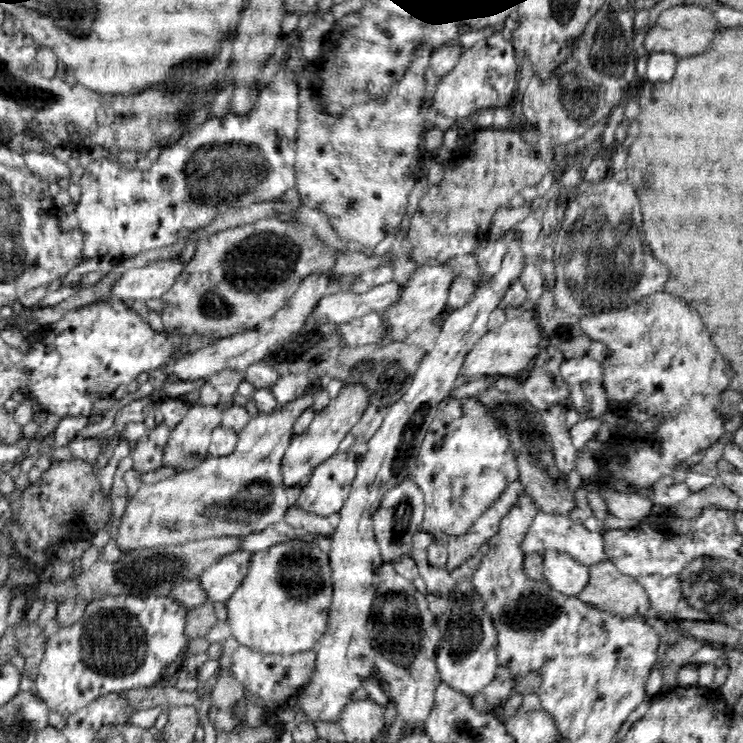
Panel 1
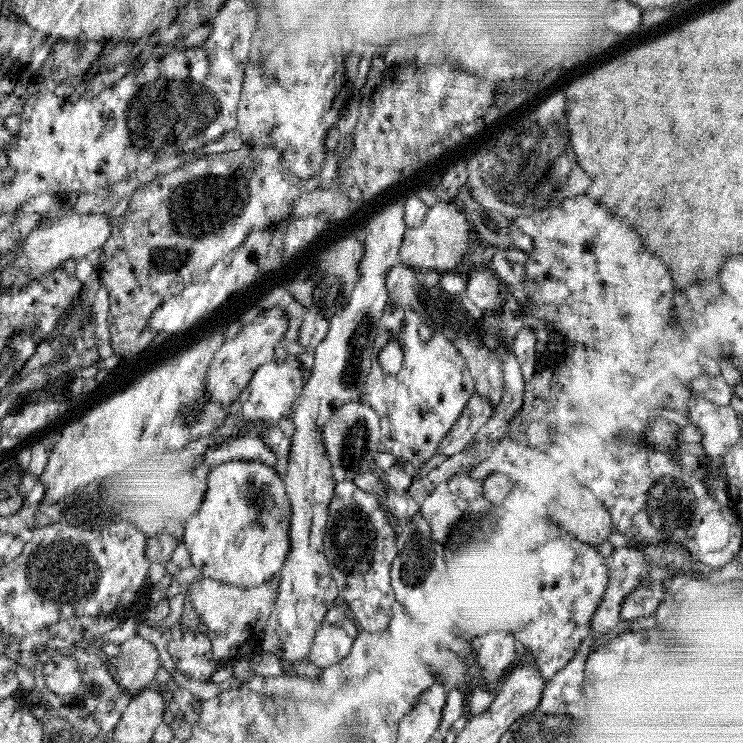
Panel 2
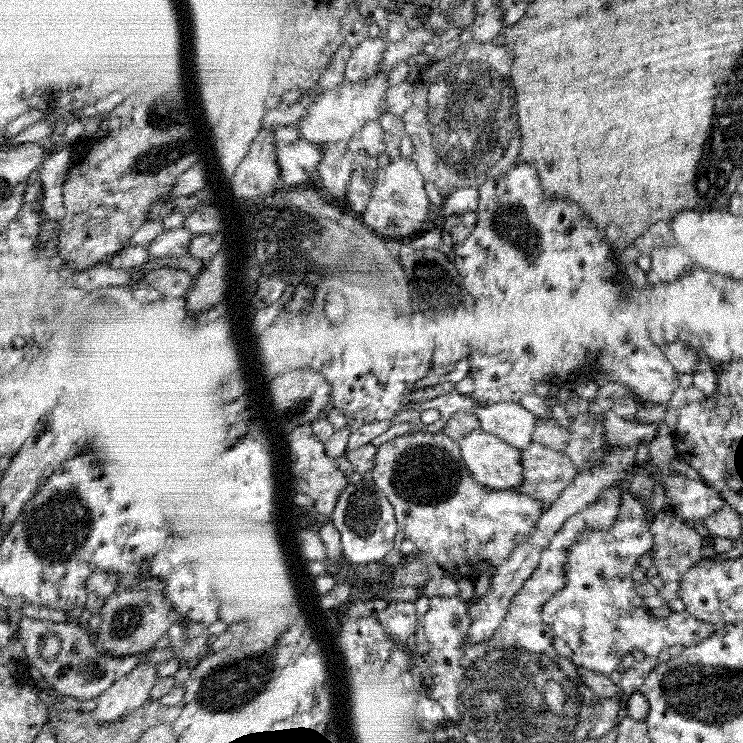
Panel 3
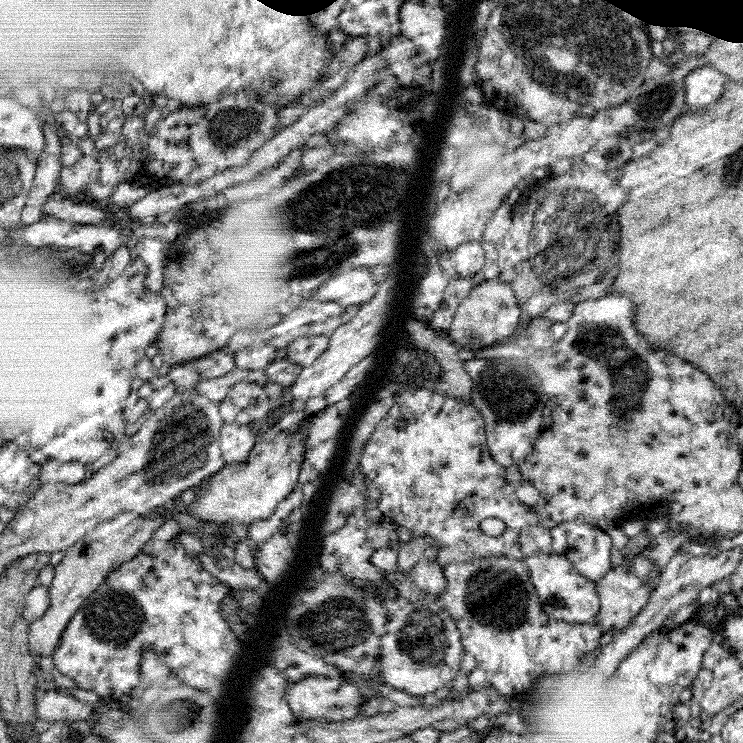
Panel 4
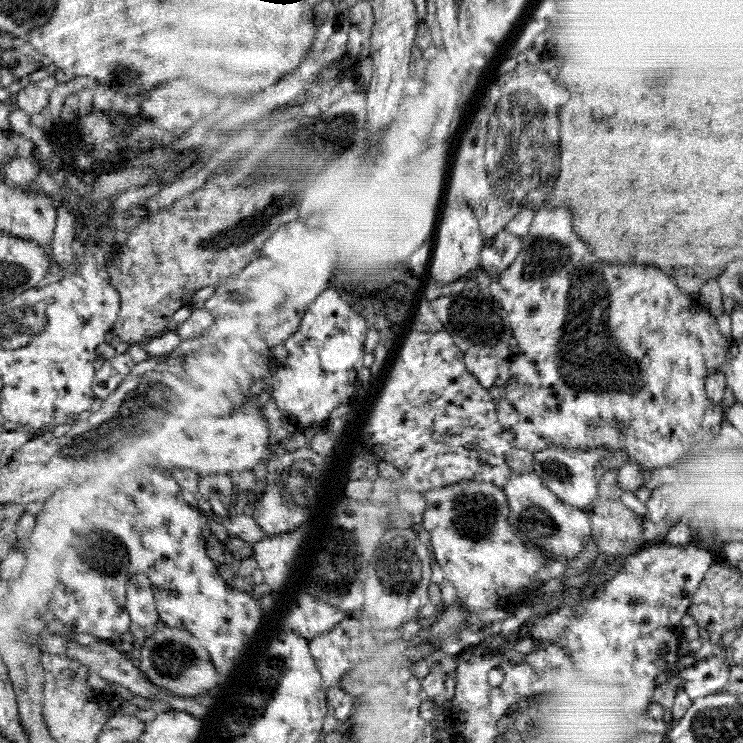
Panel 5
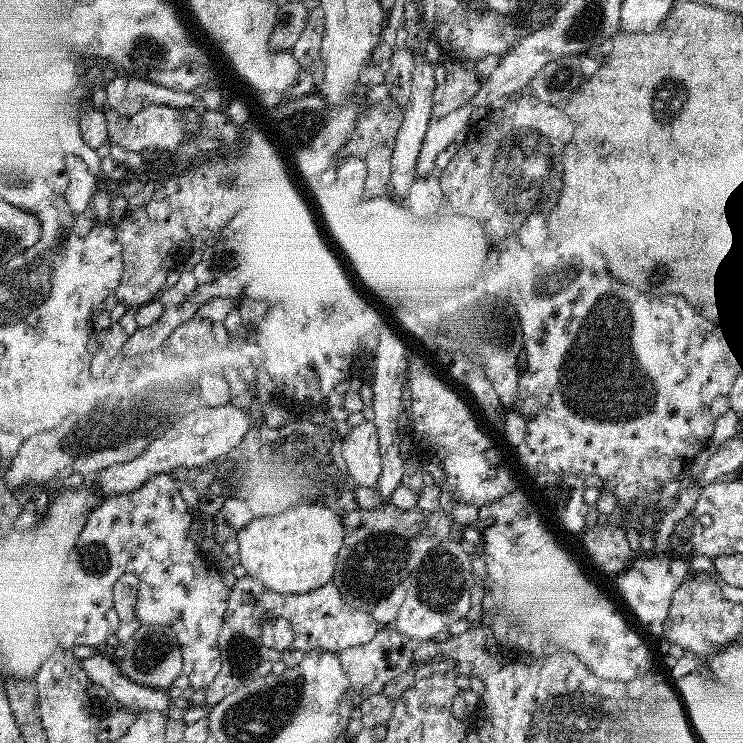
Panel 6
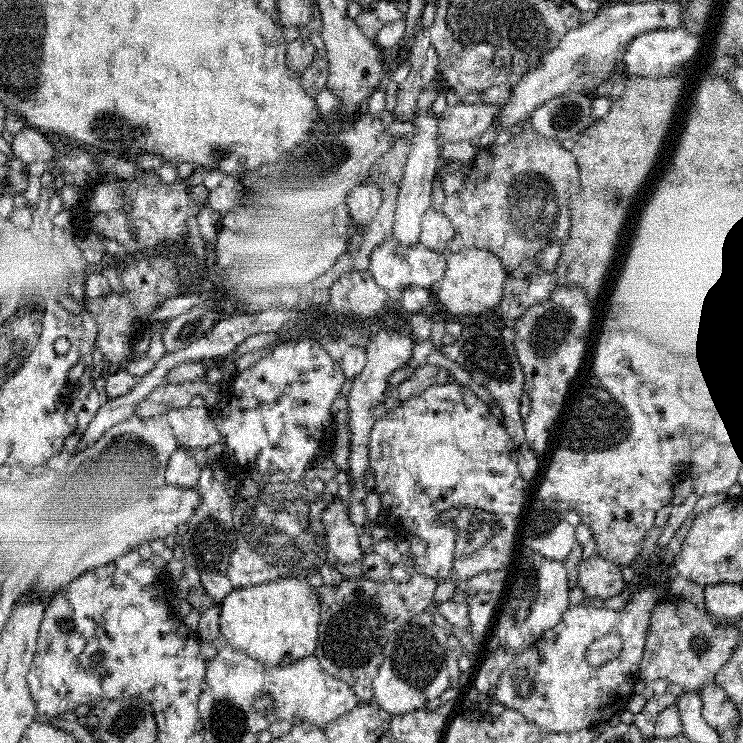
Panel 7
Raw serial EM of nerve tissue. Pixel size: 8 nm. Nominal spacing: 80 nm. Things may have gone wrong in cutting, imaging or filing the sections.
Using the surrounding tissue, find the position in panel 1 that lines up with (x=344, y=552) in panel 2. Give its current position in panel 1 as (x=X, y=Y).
(x=387, y=635)

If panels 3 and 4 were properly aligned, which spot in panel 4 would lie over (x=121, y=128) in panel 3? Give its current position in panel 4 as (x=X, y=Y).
(x=224, y=222)

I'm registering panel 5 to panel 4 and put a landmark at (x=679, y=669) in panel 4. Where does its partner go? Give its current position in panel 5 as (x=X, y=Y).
(x=676, y=592)

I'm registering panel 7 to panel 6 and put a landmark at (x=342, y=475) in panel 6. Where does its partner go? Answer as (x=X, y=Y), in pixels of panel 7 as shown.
(x=315, y=545)

